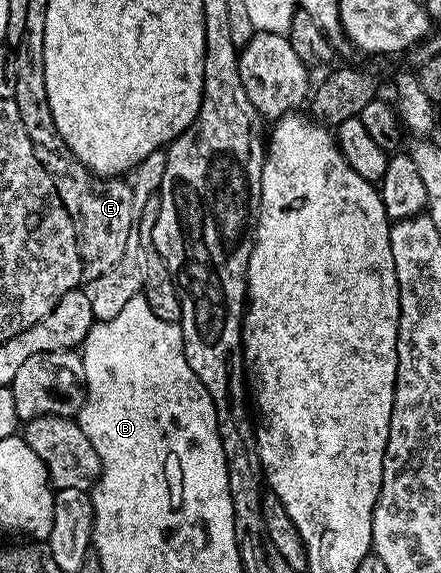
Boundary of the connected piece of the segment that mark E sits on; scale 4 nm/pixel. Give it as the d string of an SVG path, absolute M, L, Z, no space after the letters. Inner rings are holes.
M46 100L39 102L39 110L41 115L30 115L26 121L29 140L46 155L45 165L53 180L53 188L57 188L57 196L61 196L61 204L73 220L79 254L83 257L84 279L100 278L125 256L129 232L137 222L137 215L133 212L133 192L122 177L104 178L81 164L81 160L77 160L61 140Z

